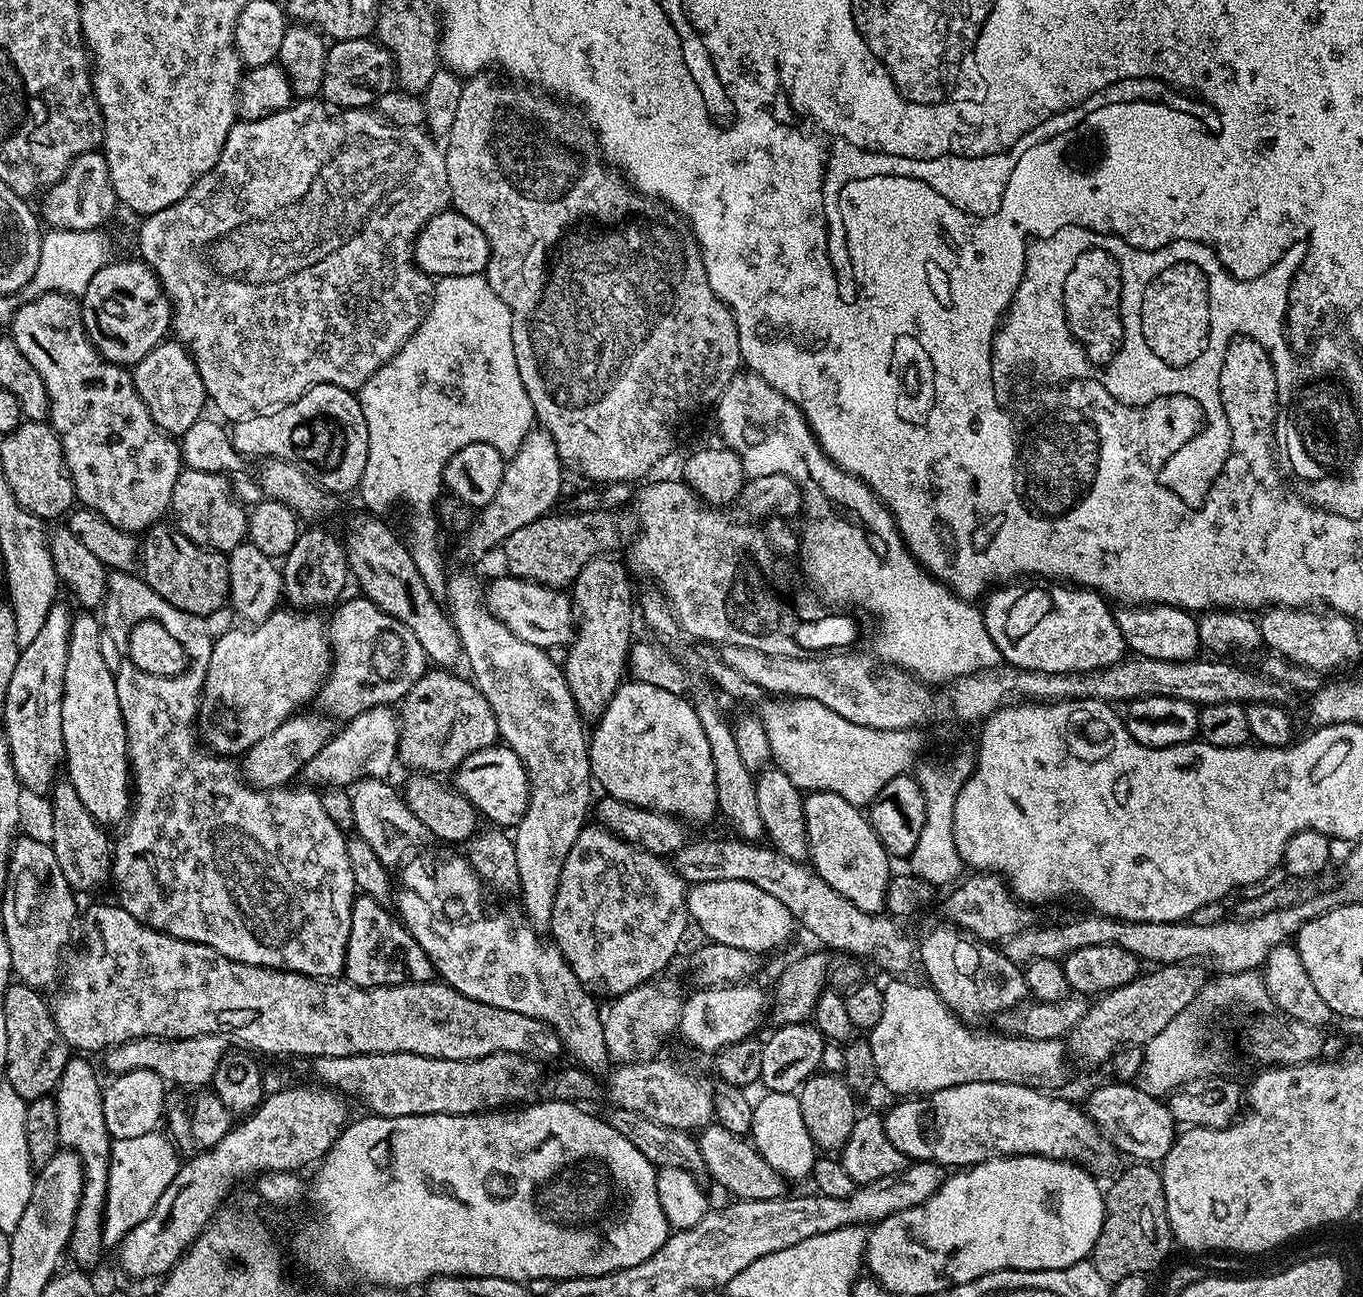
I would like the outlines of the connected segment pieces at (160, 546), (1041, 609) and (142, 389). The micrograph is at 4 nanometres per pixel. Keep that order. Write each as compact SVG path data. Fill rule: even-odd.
M157 522L143 533L142 543L138 548L138 568L144 581L162 599L170 602L170 606L174 606L178 610L189 612L191 616L208 616L214 610L225 607L226 601L229 599L227 555L190 542L190 538L186 538L186 534L182 534L171 523Z
M1028 582L1017 596L1012 596L1008 586L993 587L983 597L982 611L994 646L998 646L1001 657L1011 667L1046 674L1070 674L1097 672L1099 668L1109 668L1125 659L1122 630L1118 630L1115 611L1111 607L1108 609L1107 603L1109 601L1101 593L1093 592L1091 588L1069 586L1064 582Z
M175 338L165 339L160 344L154 346L148 354L141 361L137 362L135 366L131 369L132 381L134 386L138 390L138 398L142 398L142 402L146 402L146 410L150 410L150 418L154 418L156 425L162 429L162 431L168 433L169 436L173 438L180 438L190 426L194 425L194 422L198 422L201 417L205 415L206 410L204 410L204 404L206 408L206 401L208 400L208 391L202 386L202 374L198 374L198 366L192 360L191 354L188 353L188 349L180 343L179 340Z

